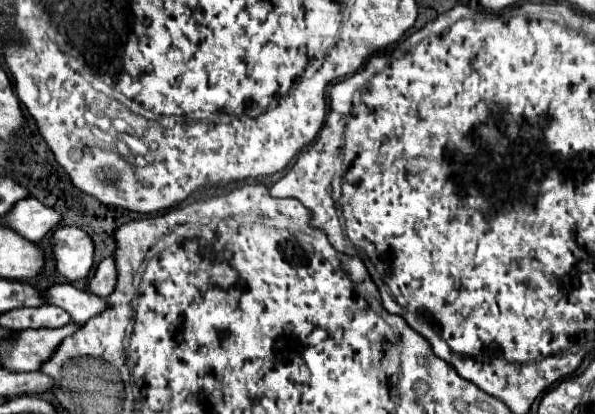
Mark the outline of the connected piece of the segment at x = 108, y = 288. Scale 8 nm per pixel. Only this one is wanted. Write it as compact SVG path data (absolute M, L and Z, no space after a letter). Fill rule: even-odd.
M107 257L95 269L95 275L89 279L85 291L89 291L91 295L97 295L97 297L107 297L115 287L115 279L117 279L115 263L111 257Z

